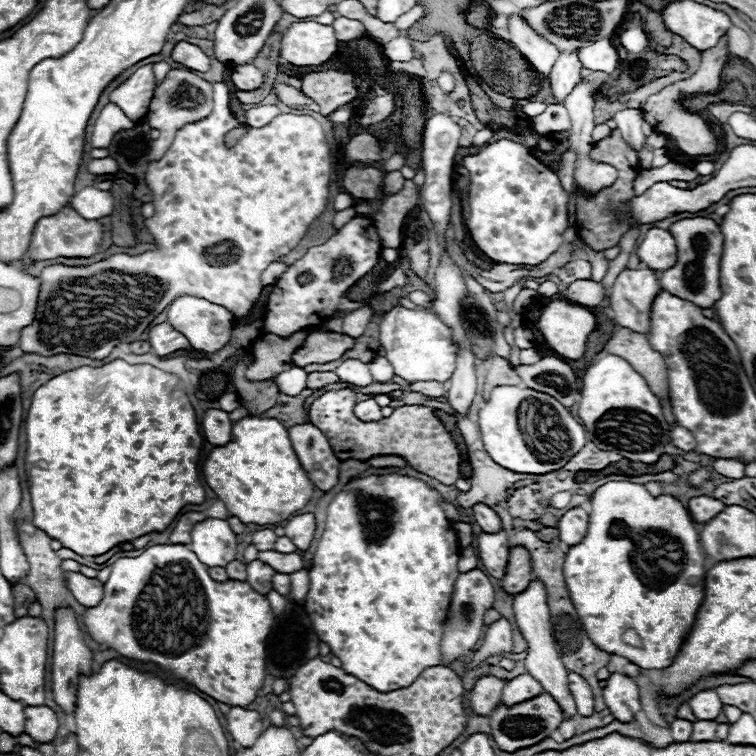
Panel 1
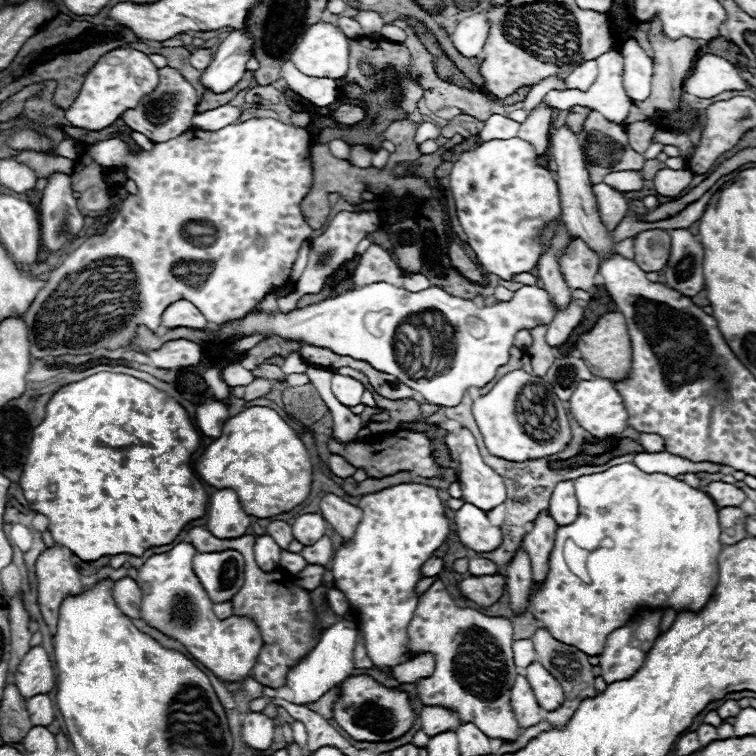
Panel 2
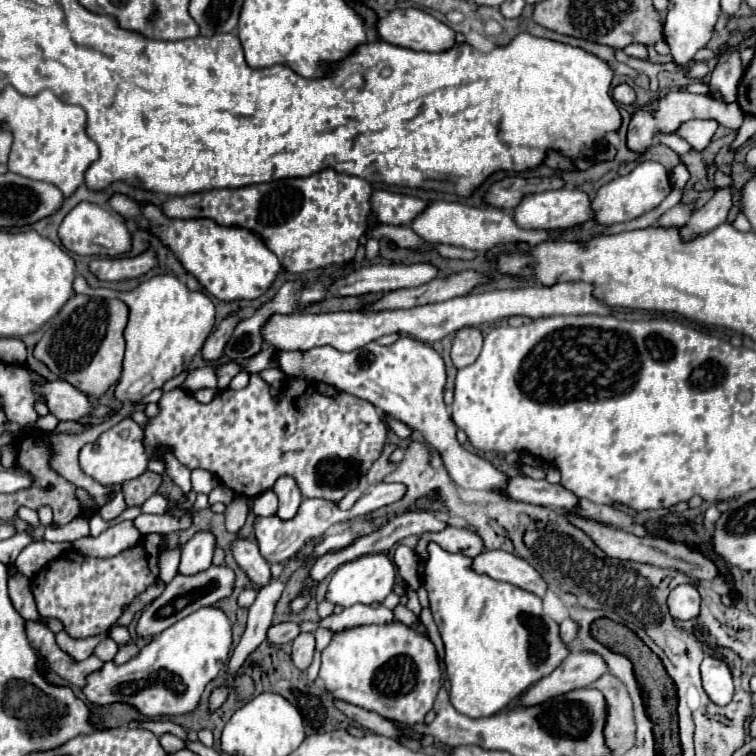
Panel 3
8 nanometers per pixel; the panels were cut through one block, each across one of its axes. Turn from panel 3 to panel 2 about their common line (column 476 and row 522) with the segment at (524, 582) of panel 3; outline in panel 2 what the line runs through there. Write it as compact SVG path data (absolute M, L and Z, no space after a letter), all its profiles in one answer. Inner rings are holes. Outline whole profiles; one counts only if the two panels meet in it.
M566 480L556 484L552 498L550 498L550 508L548 514L556 520L558 526L572 524L578 516L578 502L574 496L574 482Z

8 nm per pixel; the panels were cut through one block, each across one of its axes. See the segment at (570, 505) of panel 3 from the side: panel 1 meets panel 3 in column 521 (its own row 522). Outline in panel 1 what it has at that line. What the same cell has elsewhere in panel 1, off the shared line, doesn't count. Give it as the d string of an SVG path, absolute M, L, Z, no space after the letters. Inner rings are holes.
M474 504L472 510L474 510L474 520L476 520L476 524L482 530L492 532L492 530L500 530L502 528L500 516L490 506L486 506L486 504Z

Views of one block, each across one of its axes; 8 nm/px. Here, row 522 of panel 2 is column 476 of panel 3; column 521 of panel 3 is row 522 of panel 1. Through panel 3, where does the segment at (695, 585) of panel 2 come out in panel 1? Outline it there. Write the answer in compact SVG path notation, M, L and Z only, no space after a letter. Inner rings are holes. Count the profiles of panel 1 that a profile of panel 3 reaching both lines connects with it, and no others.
M606 482L590 496L588 532L580 544L572 546L564 558L564 582L574 610L592 640L608 654L618 654L640 668L666 668L674 662L682 642L692 630L696 612L704 600L704 556L700 532L686 506L670 496L652 496L644 484ZM626 630L636 630L644 648L632 648L622 642Z

